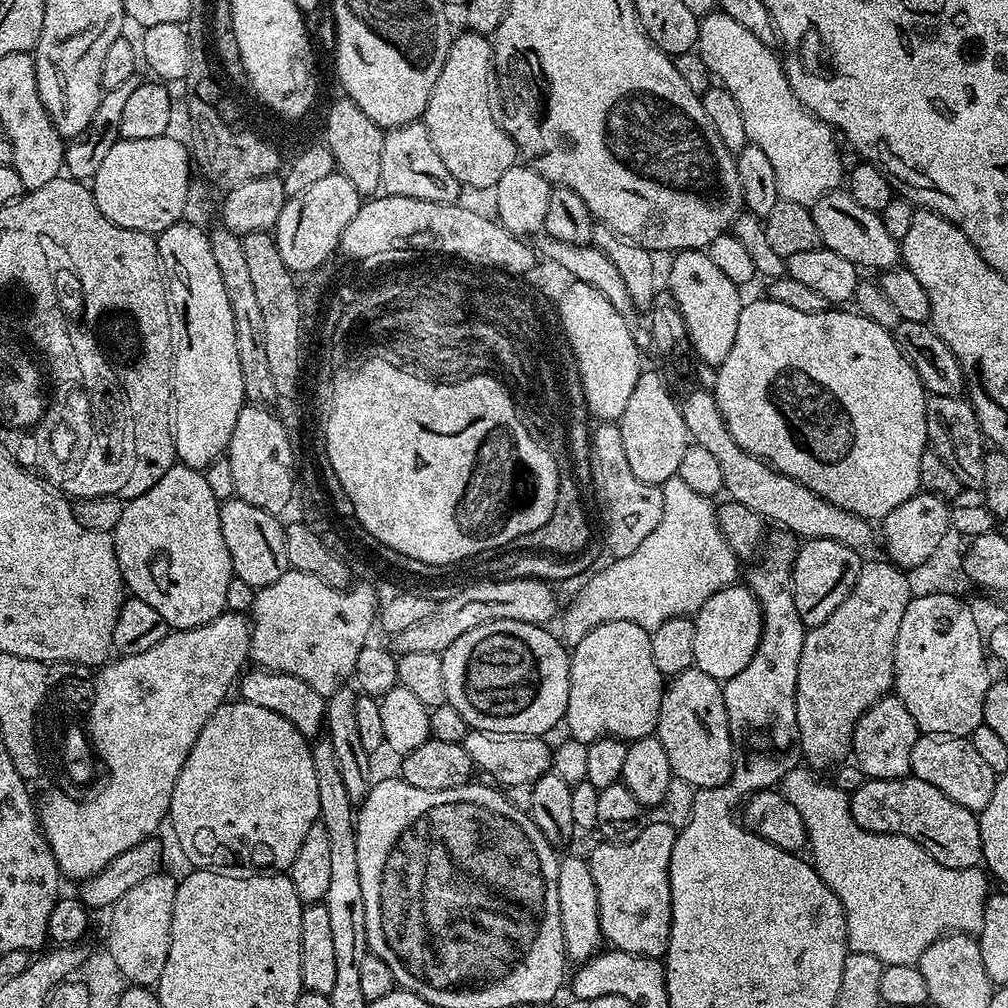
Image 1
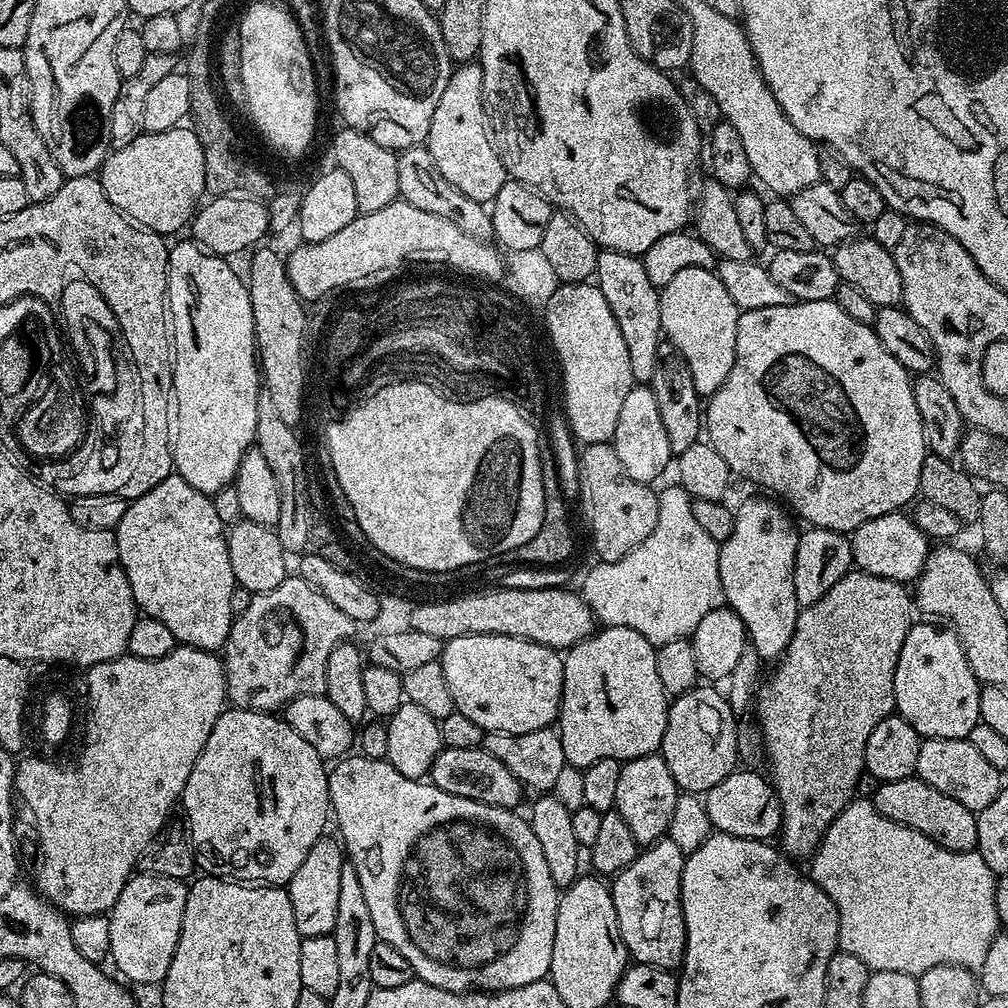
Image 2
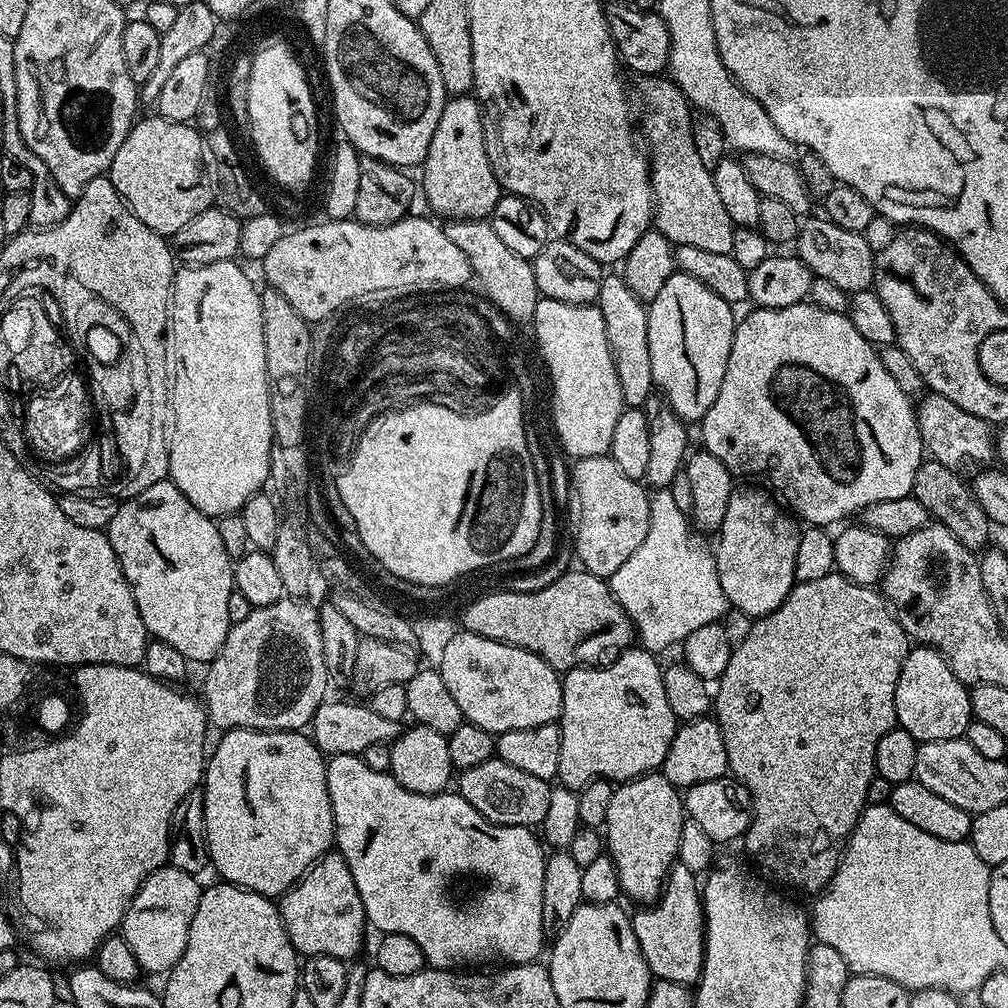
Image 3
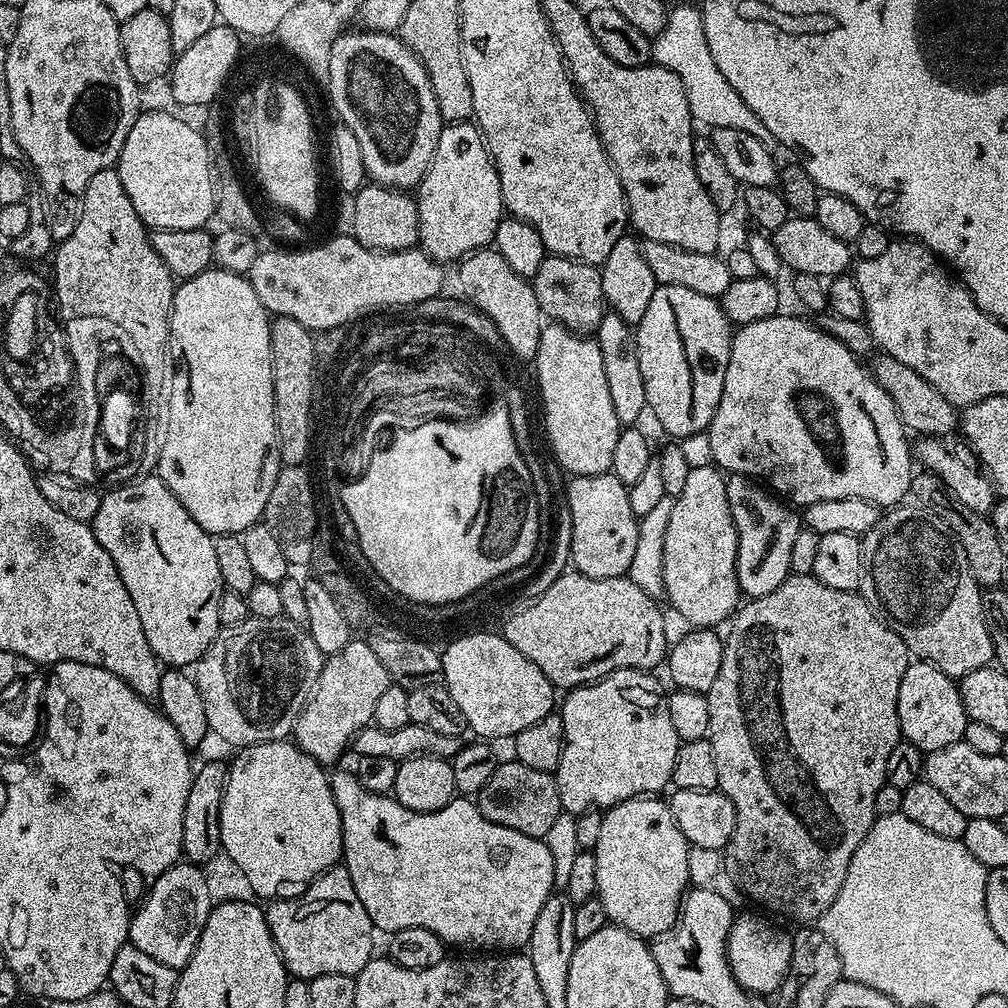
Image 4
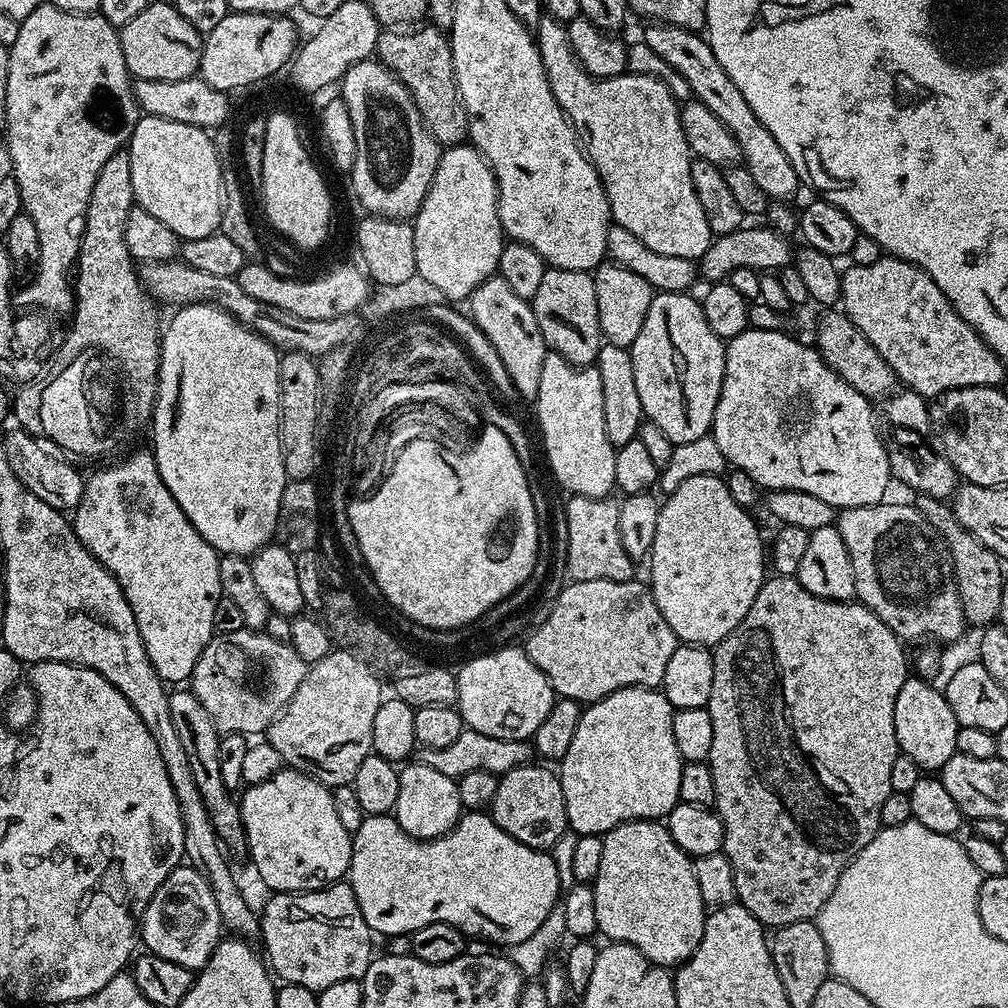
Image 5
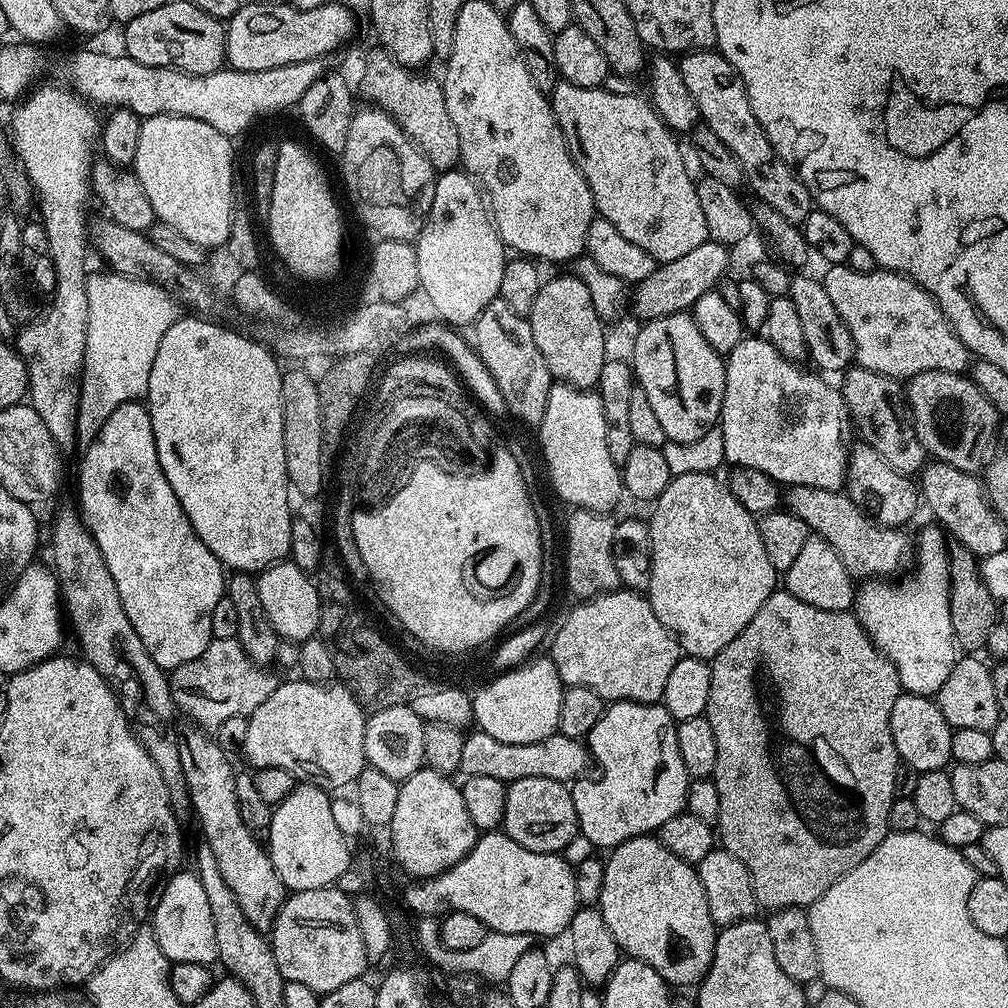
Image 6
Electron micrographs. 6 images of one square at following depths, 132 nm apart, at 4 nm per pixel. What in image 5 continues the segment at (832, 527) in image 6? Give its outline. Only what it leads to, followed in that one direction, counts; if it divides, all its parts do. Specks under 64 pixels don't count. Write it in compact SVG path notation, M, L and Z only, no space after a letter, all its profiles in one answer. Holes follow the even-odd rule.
M888 503L842 508L834 521L838 534L842 534L842 542L846 542L846 550L850 550L856 583L855 599L878 614L878 618L882 618L882 622L886 622L888 629L901 641L920 640L923 636L933 636L936 640L958 639L966 629L966 621L958 598L948 544L911 503Z

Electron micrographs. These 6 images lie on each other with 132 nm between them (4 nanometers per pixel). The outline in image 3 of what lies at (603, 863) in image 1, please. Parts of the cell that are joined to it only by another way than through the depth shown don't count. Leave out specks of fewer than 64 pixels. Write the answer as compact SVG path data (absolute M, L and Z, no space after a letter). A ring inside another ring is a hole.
M678 862L673 864L655 903L641 907L644 908L641 912L631 913L634 938L638 938L638 946L656 980L669 980L685 986L695 985L699 981L700 971L704 965L704 901L696 880L697 877L690 870L686 870L686 866Z

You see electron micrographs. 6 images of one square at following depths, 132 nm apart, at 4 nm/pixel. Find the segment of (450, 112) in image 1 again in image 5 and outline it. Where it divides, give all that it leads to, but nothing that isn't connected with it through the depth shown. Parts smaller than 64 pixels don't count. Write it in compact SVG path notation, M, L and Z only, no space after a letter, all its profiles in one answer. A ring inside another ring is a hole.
M471 143L453 144L447 150L441 151L440 168L432 179L431 192L426 194L420 211L414 217L414 227L416 230L416 271L420 273L422 278L426 278L426 281L432 283L434 286L438 286L438 290L443 292L446 298L452 298L452 296L467 298L471 296L472 290L479 286L482 280L487 280L490 274L497 271L496 258L502 254L506 237L504 228L498 223L496 215L496 178L490 174L487 160L483 159L480 153L474 150Z

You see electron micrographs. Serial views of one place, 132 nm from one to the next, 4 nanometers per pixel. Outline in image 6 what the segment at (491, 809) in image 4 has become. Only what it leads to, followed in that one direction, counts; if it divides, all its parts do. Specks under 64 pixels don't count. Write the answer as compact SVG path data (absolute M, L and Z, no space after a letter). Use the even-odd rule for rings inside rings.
M518 778L507 785L506 810L502 831L518 846L526 846L526 850L535 852L563 853L564 847L578 834L578 818L574 814L574 802L569 785L554 778Z

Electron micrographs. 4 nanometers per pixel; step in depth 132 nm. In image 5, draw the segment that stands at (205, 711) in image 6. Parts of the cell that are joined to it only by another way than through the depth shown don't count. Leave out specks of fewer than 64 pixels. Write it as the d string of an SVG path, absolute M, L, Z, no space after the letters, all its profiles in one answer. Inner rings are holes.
M244 627L242 630L234 630L234 634L222 632L213 635L206 650L202 650L202 658L198 658L194 666L190 677L190 690L196 695L198 702L206 706L206 714L210 714L217 732L233 732L252 738L255 737L255 732L267 733L273 720L294 698L298 686L302 686L302 678L306 678L309 667L298 656L298 650L294 650L291 643L270 638L263 630Z

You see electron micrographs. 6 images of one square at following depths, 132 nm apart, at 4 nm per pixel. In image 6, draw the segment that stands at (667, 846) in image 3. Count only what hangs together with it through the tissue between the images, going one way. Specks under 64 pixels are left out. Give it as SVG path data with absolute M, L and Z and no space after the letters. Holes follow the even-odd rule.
M655 835L635 836L618 847L611 849L604 860L602 894L598 905L614 942L625 957L646 962L668 985L684 988L687 984L699 985L708 973L710 962L714 958L714 946L718 926L712 920L710 906L706 906L706 894L702 890L700 873L691 864L687 864L678 854L666 850Z

